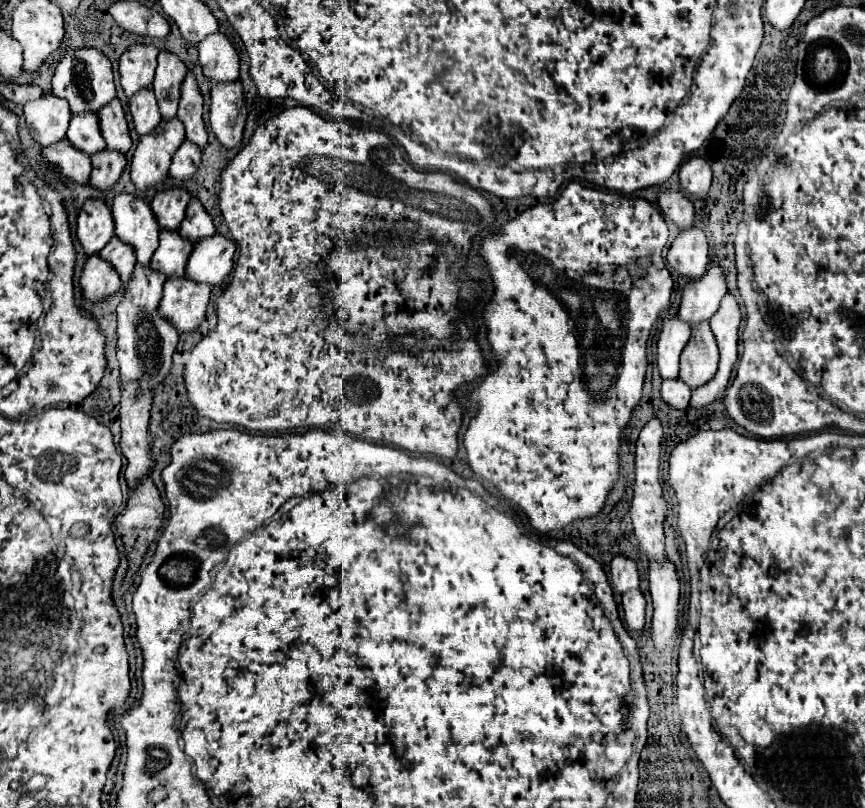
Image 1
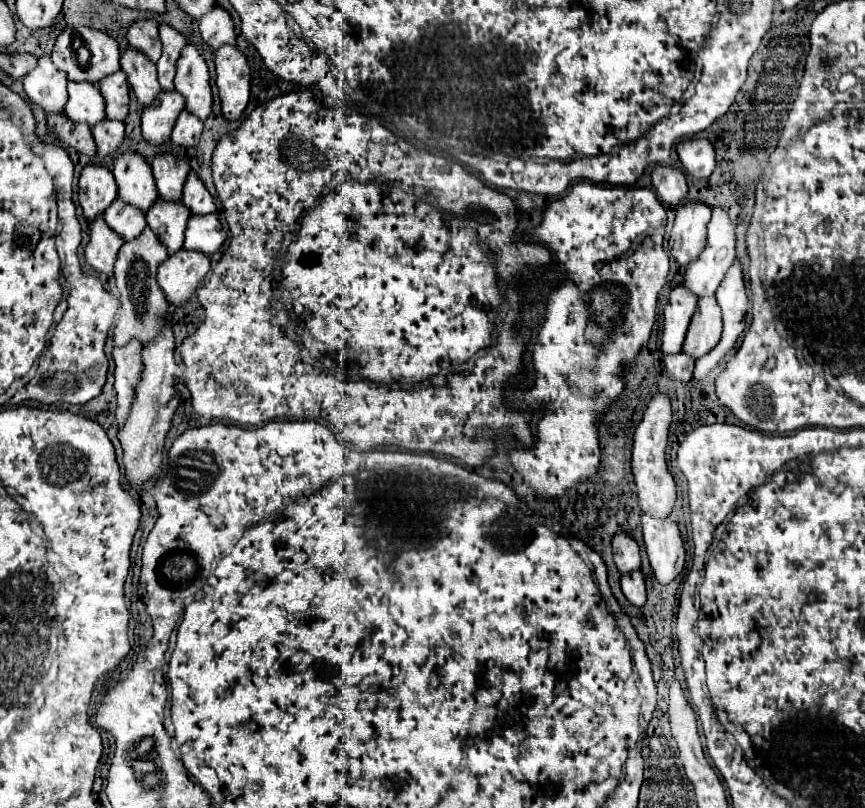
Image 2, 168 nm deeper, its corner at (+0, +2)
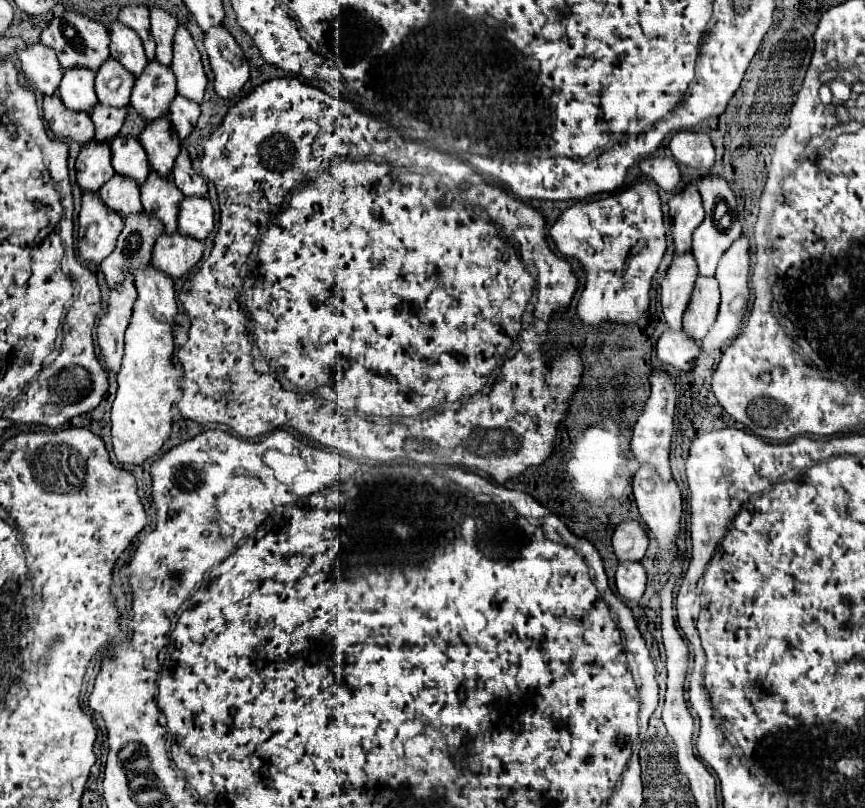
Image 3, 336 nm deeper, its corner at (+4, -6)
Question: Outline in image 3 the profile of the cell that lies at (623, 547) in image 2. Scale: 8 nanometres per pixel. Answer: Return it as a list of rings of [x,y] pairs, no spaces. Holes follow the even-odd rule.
[[[634,520],[620,522],[612,536],[612,548],[618,562],[630,562],[630,560],[640,562],[648,548],[648,538],[644,528]]]

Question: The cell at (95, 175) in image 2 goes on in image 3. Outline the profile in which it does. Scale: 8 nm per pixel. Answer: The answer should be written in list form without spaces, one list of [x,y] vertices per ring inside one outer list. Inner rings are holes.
[[[90,142],[82,146],[76,160],[76,180],[82,192],[98,192],[108,178],[114,176],[110,164],[110,146],[106,142]]]

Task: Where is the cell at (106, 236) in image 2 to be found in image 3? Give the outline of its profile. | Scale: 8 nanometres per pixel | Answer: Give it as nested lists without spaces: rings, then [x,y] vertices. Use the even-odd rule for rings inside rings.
[[[82,194],[82,210],[78,216],[78,252],[80,258],[100,264],[116,248],[122,230],[120,214],[108,210],[98,194]]]

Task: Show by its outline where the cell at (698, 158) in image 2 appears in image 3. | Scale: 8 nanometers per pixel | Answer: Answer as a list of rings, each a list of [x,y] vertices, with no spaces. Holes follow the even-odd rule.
[[[678,132],[670,140],[670,150],[676,162],[708,174],[714,164],[714,146],[706,134]]]

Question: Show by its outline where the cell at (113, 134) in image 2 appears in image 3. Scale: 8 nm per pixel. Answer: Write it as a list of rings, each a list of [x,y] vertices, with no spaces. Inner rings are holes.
[[[96,104],[90,118],[96,128],[96,140],[110,142],[122,128],[122,122],[126,118],[126,108],[106,108]]]

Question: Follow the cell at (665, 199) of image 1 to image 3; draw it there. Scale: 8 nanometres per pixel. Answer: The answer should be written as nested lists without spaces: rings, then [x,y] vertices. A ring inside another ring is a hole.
[[[644,158],[640,162],[640,170],[644,176],[656,182],[658,190],[666,194],[674,194],[680,184],[680,170],[674,158]]]

